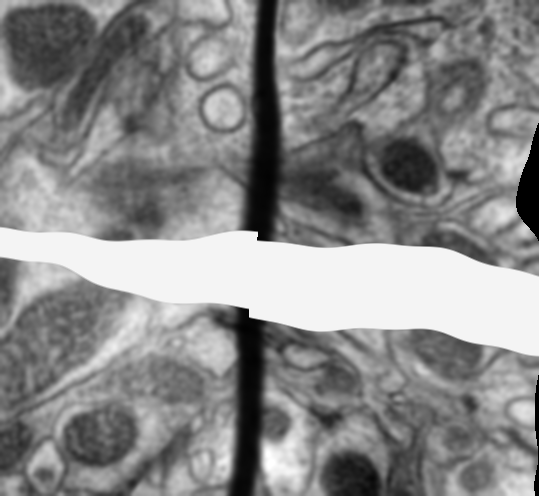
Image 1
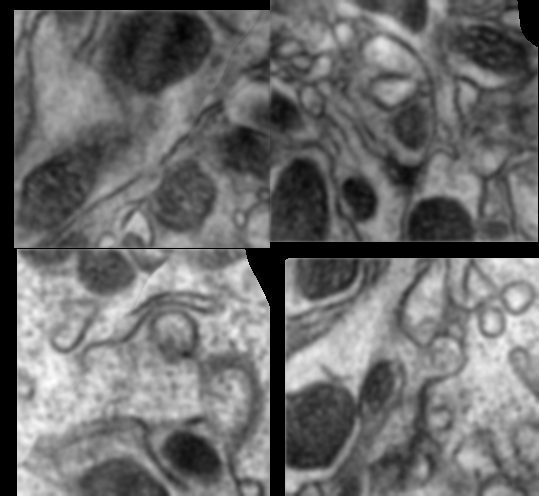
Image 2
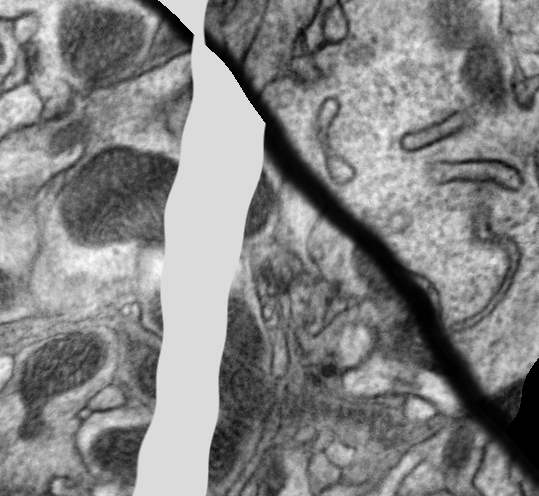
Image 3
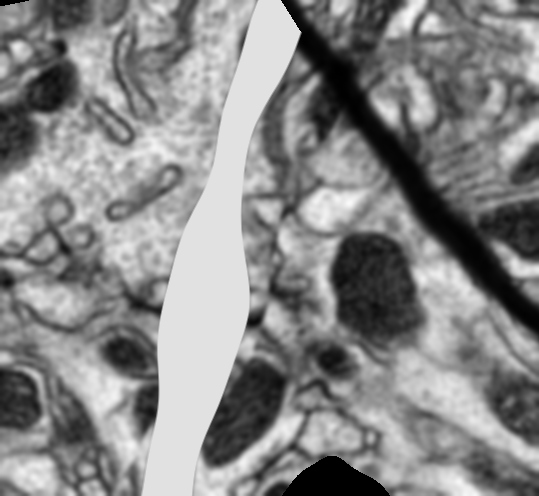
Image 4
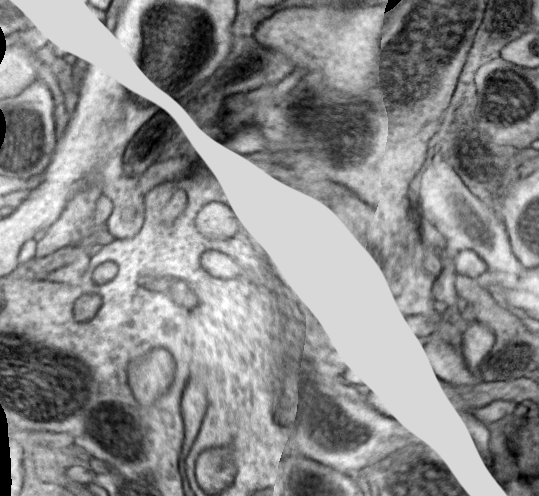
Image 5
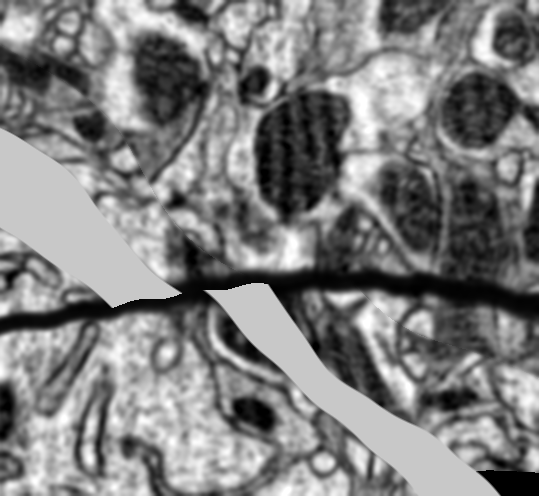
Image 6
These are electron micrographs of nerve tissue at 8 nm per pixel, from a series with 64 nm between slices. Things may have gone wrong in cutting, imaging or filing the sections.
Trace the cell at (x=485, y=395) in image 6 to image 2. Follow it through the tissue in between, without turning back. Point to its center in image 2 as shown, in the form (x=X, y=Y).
(x=488, y=157)

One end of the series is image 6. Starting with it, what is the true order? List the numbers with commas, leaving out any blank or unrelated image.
6, 3, 4, 2, 5, 1

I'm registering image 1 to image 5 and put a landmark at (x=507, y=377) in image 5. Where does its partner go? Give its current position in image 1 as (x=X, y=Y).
(x=356, y=384)

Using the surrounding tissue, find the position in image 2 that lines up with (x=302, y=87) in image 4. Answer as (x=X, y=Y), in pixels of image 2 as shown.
(x=135, y=441)

